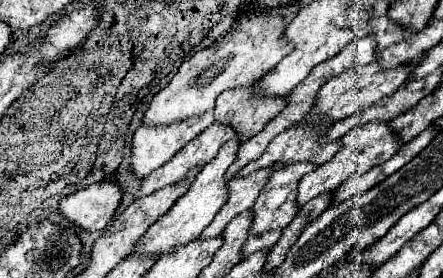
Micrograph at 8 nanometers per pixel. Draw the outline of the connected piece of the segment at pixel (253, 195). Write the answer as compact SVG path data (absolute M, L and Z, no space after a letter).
M259 170L259 172L253 172L249 178L233 178L227 184L227 200L225 200L223 208L217 212L213 222L201 232L199 238L219 236L231 218L249 210L253 206L253 202L257 200L259 192L263 190L263 186L267 184L271 172L273 170Z

